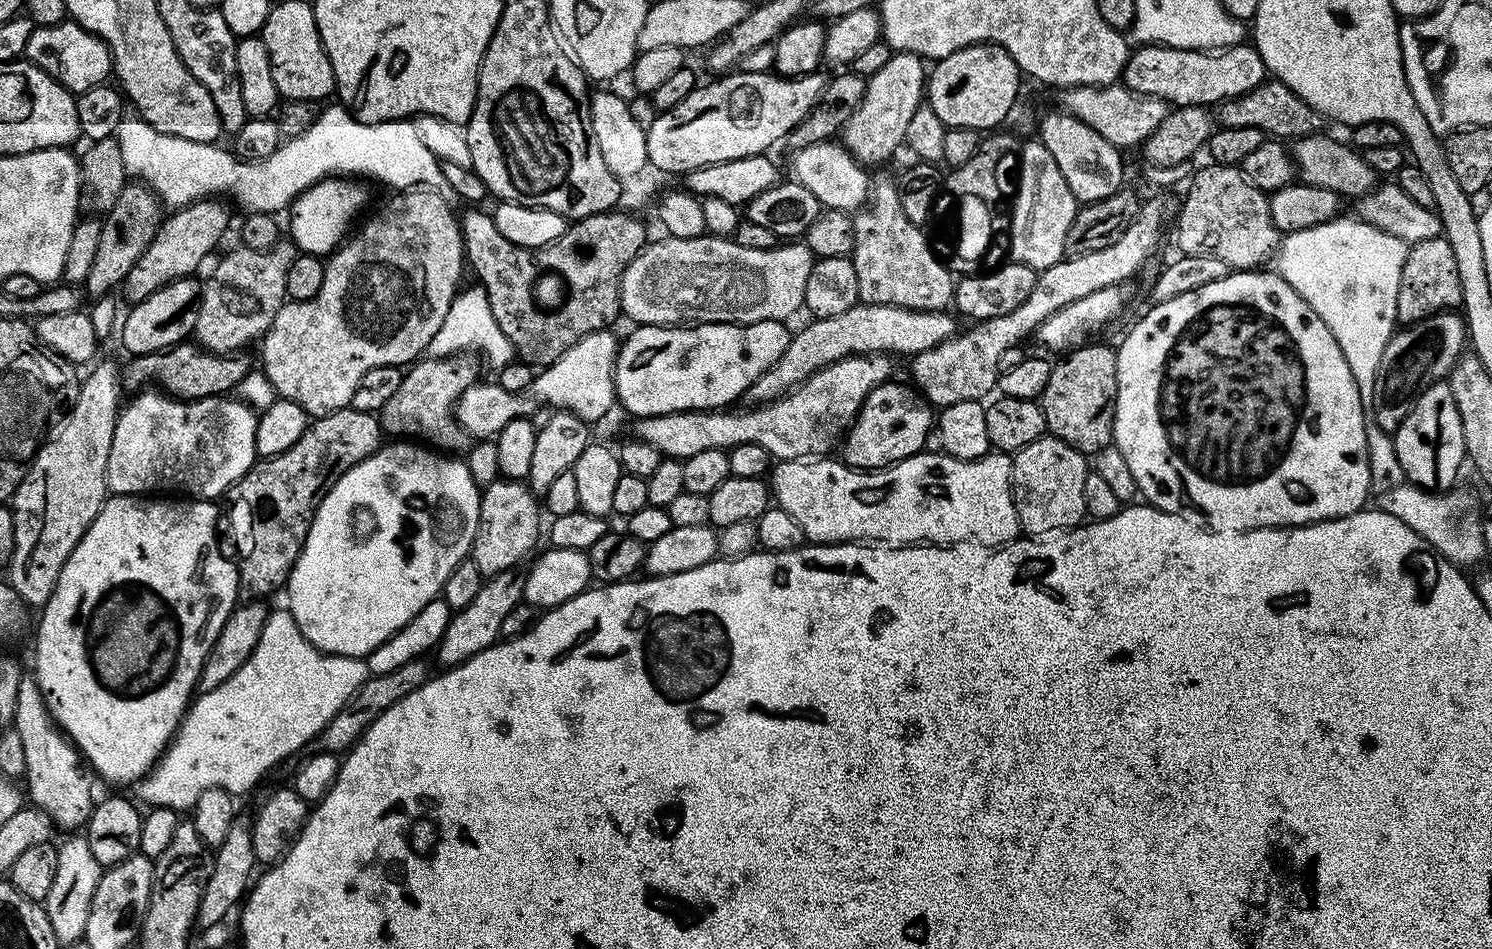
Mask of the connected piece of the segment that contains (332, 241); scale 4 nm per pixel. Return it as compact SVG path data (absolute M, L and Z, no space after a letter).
M325 178L317 184L311 184L301 196L292 201L290 239L301 253L324 258L343 245L357 223L356 215L368 204L368 192L360 184L363 183L352 178Z

